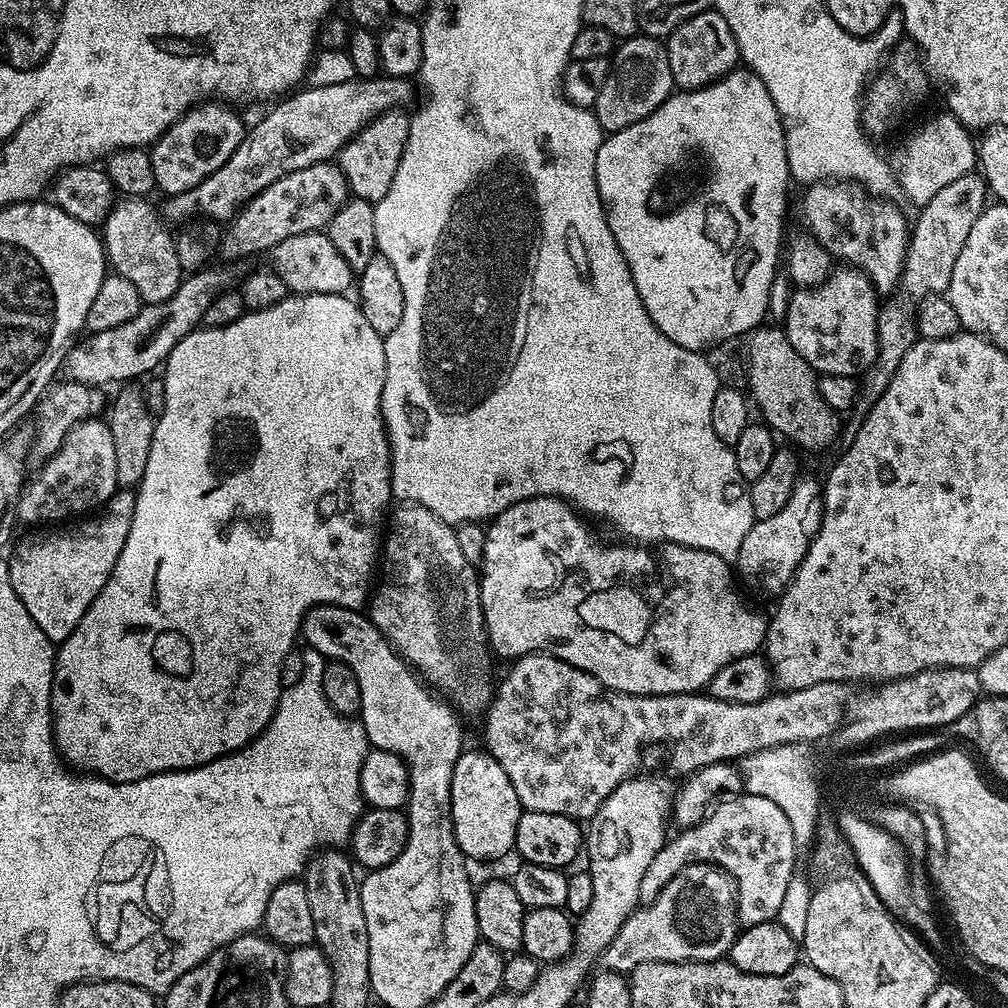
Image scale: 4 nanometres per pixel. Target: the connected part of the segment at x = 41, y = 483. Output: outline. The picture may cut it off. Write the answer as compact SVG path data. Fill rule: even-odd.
M93 418L78 422L78 426L66 434L62 446L58 446L55 454L39 467L33 476L31 473L16 503L16 519L21 525L52 526L48 524L55 520L64 520L67 516L80 518L103 509L108 499L118 490L114 437L110 435L107 419Z

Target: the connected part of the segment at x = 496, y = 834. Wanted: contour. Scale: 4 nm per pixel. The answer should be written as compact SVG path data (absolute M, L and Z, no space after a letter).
M461 752L452 779L452 821L458 846L472 860L500 860L516 847L516 831L521 814L518 794L506 770L498 766L491 752Z

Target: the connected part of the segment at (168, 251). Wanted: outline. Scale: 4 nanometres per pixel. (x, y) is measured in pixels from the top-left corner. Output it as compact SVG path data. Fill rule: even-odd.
M144 198L117 199L102 225L102 243L111 271L126 278L126 282L134 282L134 290L138 290L144 304L157 304L176 293L182 273L173 233L168 233L169 225L162 219L157 205L155 208L148 203L152 202Z

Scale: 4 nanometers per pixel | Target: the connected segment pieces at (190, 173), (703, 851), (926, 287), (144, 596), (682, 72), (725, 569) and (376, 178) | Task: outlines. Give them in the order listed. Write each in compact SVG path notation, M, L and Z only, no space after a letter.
M224 102L197 104L177 118L151 145L154 178L161 193L177 196L198 186L198 182L210 178L238 150L246 135L246 124L228 108L231 107Z
M741 794L735 800L726 802L710 814L710 818L703 820L692 828L685 828L678 837L675 836L665 843L664 848L650 862L650 870L642 877L642 890L640 891L640 904L652 904L658 894L676 877L685 864L699 864L707 862L715 864L729 872L736 879L736 894L738 897L738 911L741 925L766 924L775 921L782 910L782 902L785 900L786 886L790 886L790 878L797 871L796 847L794 846L794 830L790 830L790 821L782 809L774 806L767 798L758 798Z
M970 171L955 179L950 186L926 202L919 209L920 217L914 220L910 228L908 254L904 259L904 273L900 276L898 291L891 297L887 305L881 307L878 314L878 354L874 362L863 373L859 381L860 395L856 397L855 411L863 414L869 412L886 394L886 386L890 386L890 378L894 378L898 366L902 366L902 358L906 358L910 346L918 339L916 330L916 313L918 305L929 298L940 298L950 286L950 277L954 274L954 266L958 263L958 254L962 254L962 246L970 234L974 222L978 222L989 203L988 184L979 171Z
M290 294L290 295L289 295L289 296L287 296L287 298L285 298L285 299L284 299L284 300L283 300L283 301L282 301L282 302L278 302L278 303L277 303L277 304L275 304L275 305L274 305L274 306L270 306L270 307L269 307L269 308L267 308L267 309L266 309L266 310L262 310L262 311L261 311L261 312L249 312L249 311L245 311L245 313L244 313L244 316L243 316L243 317L242 317L242 318L238 318L238 322L230 322L230 326L222 326L222 327L221 327L221 328L205 328L205 327L203 327L203 326L201 326L201 327L199 327L199 328L197 328L197 329L196 329L196 331L195 331L195 332L191 332L191 334L190 334L190 335L188 335L188 336L187 336L187 337L186 337L186 338L182 338L182 342L178 342L178 346L174 346L174 350L173 350L173 351L172 351L172 352L171 352L171 354L170 354L170 355L168 355L168 358L167 358L167 360L165 360L165 361L164 361L164 363L163 363L163 365L162 365L162 372L165 372L165 374L166 374L166 375L168 375L168 377L166 377L166 378L165 378L165 380L164 380L164 409L162 409L162 410L161 410L161 412L158 412L158 419L157 419L157 421L156 421L156 429L155 429L155 430L154 430L154 442L150 442L150 458L146 458L146 474L145 474L145 475L144 475L144 476L143 476L143 478L141 478L141 480L140 480L140 483L139 483L139 485L138 485L138 487L137 487L137 488L136 488L136 489L135 489L135 493L136 493L136 505L135 505L135 506L134 506L134 518L133 518L133 519L132 519L132 521L131 521L131 522L130 522L130 534L126 534L126 546L122 546L122 554L118 554L118 562L114 562L114 570L113 570L113 571L112 571L112 573L111 573L111 574L110 574L110 578L109 578L109 579L108 579L108 581L107 581L107 582L106 582L106 586L102 586L102 590L101 590L101 591L100 591L100 593L99 593L99 594L98 594L98 598L94 598L94 602L90 602L90 606L89 606L89 607L88 607L88 609L87 609L87 610L86 610L86 614L82 614L82 622L78 622L78 626L74 626L74 630L73 630L73 631L72 631L72 633L71 633L71 634L70 634L70 638L66 638L66 639L65 639L65 640L64 640L64 641L63 641L63 642L61 642L61 643L60 643L60 645L58 645L58 647L57 647L57 648L56 648L56 663L55 663L55 664L53 664L53 665L52 665L52 734L53 734L53 737L54 737L54 739L55 739L55 741L56 741L56 750L57 750L57 752L59 752L59 753L60 753L60 755L61 755L61 757L63 757L63 759L64 759L64 760L65 760L65 761L67 761L67 763L68 763L68 764L69 764L69 765L71 765L71 767L72 767L72 768L73 768L73 769L76 769L76 770L83 770L83 771L84 771L84 772L85 772L85 773L88 773L88 774L95 774L95 775L97 775L97 776L99 776L99 777L100 777L100 779L102 779L102 780L110 780L110 781L112 781L112 783L113 783L113 784L125 784L125 783L126 783L126 782L134 782L134 781L135 781L135 780L141 780L141 779L142 779L142 778L146 778L146 777L147 777L147 776L153 776L153 775L154 775L154 774L158 774L158 773L159 773L159 772L177 772L177 771L178 771L178 770L182 770L182 769L183 769L183 768L197 768L197 767L198 767L198 766L202 766L202 765L203 765L203 764L205 764L205 763L206 763L206 762L210 762L210 761L211 761L211 760L216 760L216 759L218 759L218 757L220 757L220 756L227 756L227 755L228 755L228 753L229 753L229 752L237 752L237 750L238 750L238 749L240 749L240 748L244 748L244 747L246 747L246 746L247 746L247 744L251 744L251 743L252 743L252 741L253 741L253 740L255 740L255 739L256 739L256 737L257 737L257 736L259 736L259 734L260 734L260 731L262 731L262 730L263 730L263 729L264 729L264 728L265 728L265 727L266 727L266 726L267 726L267 725L268 725L268 723L269 723L269 722L270 722L270 721L271 721L271 720L272 720L272 715L273 715L273 714L274 714L274 710L275 710L275 709L276 709L276 705L277 705L277 704L279 704L279 702L280 702L280 694L281 694L281 691L282 691L282 685L281 685L281 683L280 683L280 675L281 675L281 674L282 674L282 662L283 662L283 661L284 661L284 659L285 659L285 658L286 658L286 654L290 654L290 653L291 653L291 652L292 652L292 651L294 651L294 649L295 649L295 648L296 648L296 647L297 647L297 644L298 644L298 637L299 637L299 636L300 636L300 635L301 635L301 632L302 632L302 625L303 625L303 622L304 622L304 615L306 615L306 614L307 614L307 613L308 613L308 612L309 612L309 610L310 610L310 609L312 609L312 608L317 608L317 607L318 607L318 606L319 606L319 604L333 604L333 605L334 605L334 606L338 606L338 607L339 607L339 608L354 608L354 609L357 609L357 610L360 610L360 609L363 609L363 608L364 608L364 607L365 607L365 605L367 605L367 604L368 604L368 603L369 603L369 600L370 600L370 589L371 589L371 588L372 588L372 587L373 587L373 584L374 584L374 576L373 576L373 580L372 580L372 567L374 567L374 566L375 566L375 564L376 564L376 567L377 567L377 564L378 564L378 557L379 557L379 556L380 556L380 555L381 555L381 552L382 552L382 533L383 533L383 532L384 532L384 531L385 531L385 528L386 528L386 513L387 513L387 512L388 512L388 511L389 511L389 508L388 508L388 503L390 503L390 502L391 502L391 503L393 503L393 500L394 500L394 497L393 497L393 495L392 495L392 450L391 450L391 447L390 447L390 445L389 445L389 443L388 443L388 427L387 427L387 425L385 425L385 424L384 424L384 414L383 414L383 412L382 412L382 410L381 410L381 409L380 409L380 403L381 403L381 402L382 402L382 386L383 386L383 385L384 385L384 379L385 379L385 378L386 378L386 354L385 354L385 353L384 353L384 337L382 337L382 336L380 336L380 335L378 335L378 333L376 333L376 331L375 331L375 330L374 330L374 326L370 326L370 322L366 322L366 318L365 318L365 317L364 317L364 315L363 315L363 314L362 314L362 310L361 310L361 309L360 309L360 305L359 305L359 303L357 303L357 301L356 301L356 300L355 300L355 299L352 299L352 300L347 300L347 299L348 299L348 298L349 298L349 297L348 297L348 296L347 296L347 295L344 295L344 294L341 294L341 295L338 295L338 296L335 296L335 295L334 295L334 294L306 294L306 295L305 295L305 296L301 296L301 295L299 295L299 294Z
M709 10L682 22L666 37L668 61L672 83L677 89L691 90L704 88L733 71L740 60L740 51L734 42L734 34L730 34L730 26L726 26L726 18L714 10Z
M535 496L529 500L518 502L514 506L510 506L502 514L495 516L491 523L487 525L488 533L486 534L484 558L478 568L480 578L480 605L484 607L484 629L488 632L488 642L491 651L495 653L497 657L499 657L498 655L505 656L508 662L512 662L521 656L530 656L533 654L557 656L558 659L565 660L570 666L574 666L578 670L582 670L586 674L598 678L598 682L602 682L607 688L613 688L616 692L625 692L631 696L682 696L685 694L696 694L701 690L707 689L708 683L712 681L714 674L718 674L718 670L722 670L722 666L730 666L730 662L734 662L738 658L757 655L757 653L765 647L768 639L768 620L762 613L755 612L755 610L740 597L741 589L738 587L738 580L734 575L733 565L729 563L729 561L718 558L718 554L710 554L710 550L698 550L697 548L682 546L681 544L653 544L651 546L645 546L635 542L620 542L624 544L599 544L599 542L588 533L588 528L583 522L585 523L581 513L573 508L572 505L568 503L567 499L561 498L560 496Z
M407 111L383 112L382 115L375 116L354 138L350 138L350 142L341 146L338 163L348 183L349 193L355 199L375 205L386 198L386 190L390 190L390 182L394 182L394 174L398 174L398 166L410 138L411 125Z

